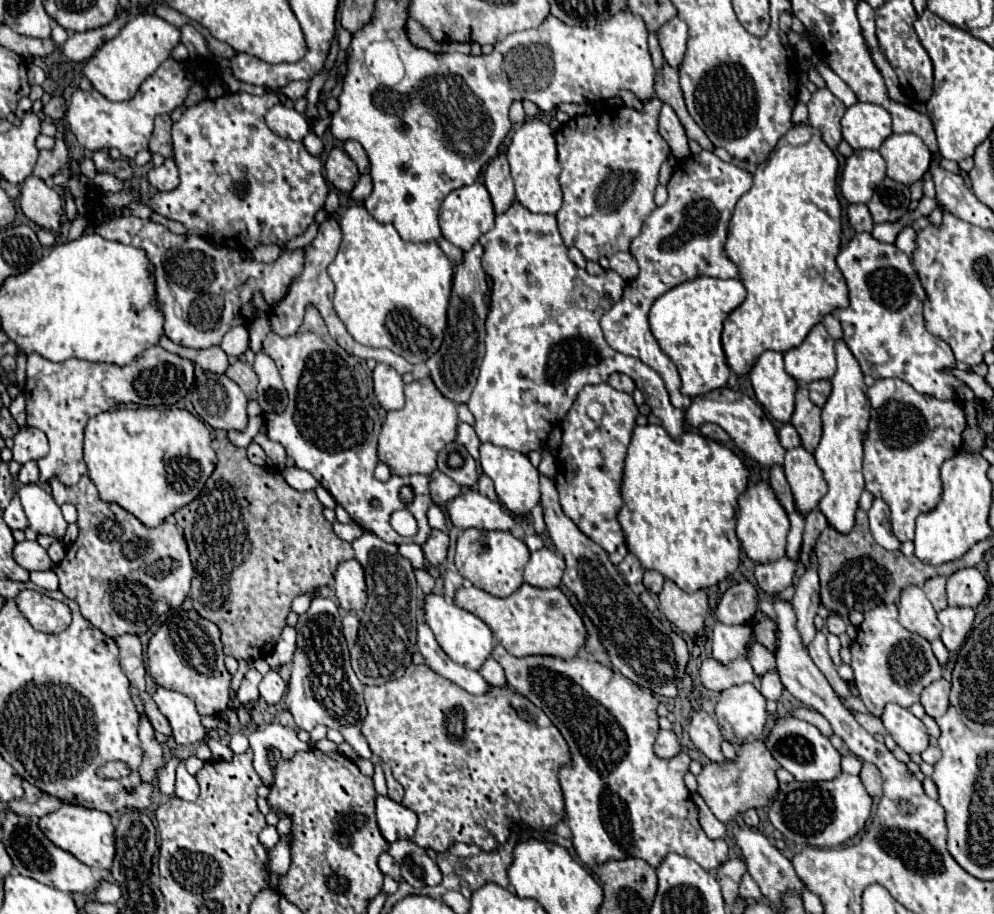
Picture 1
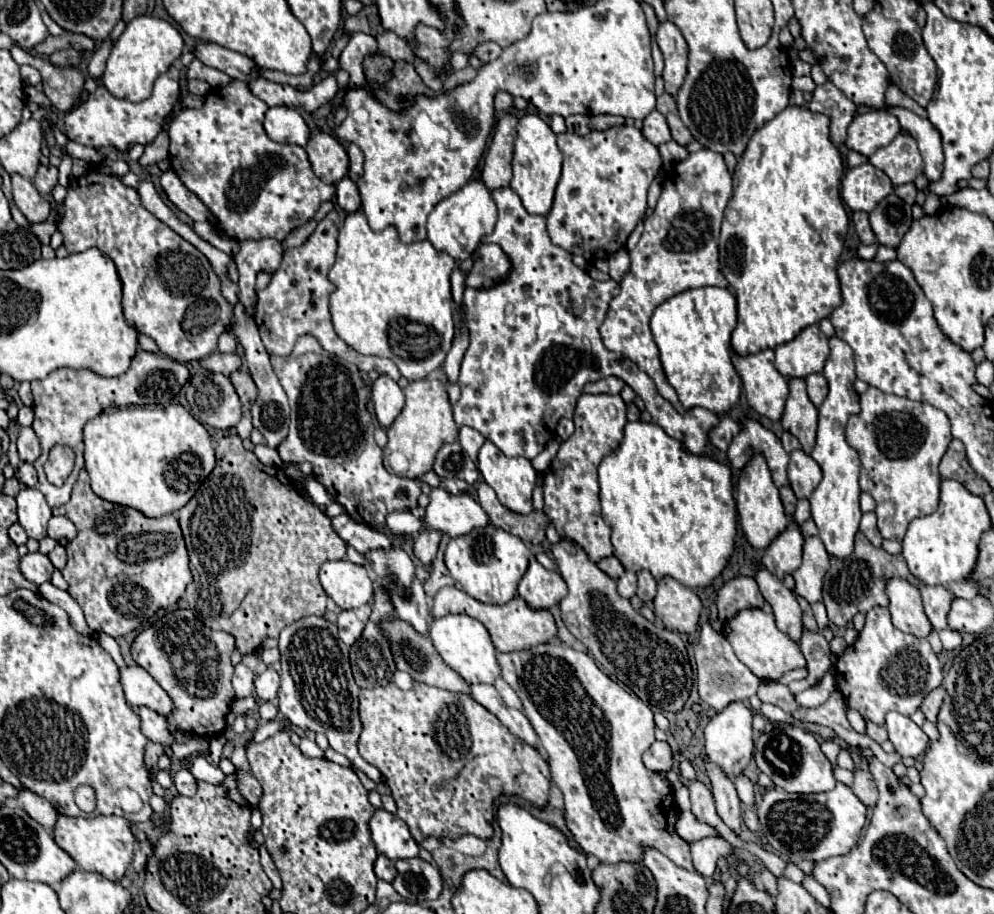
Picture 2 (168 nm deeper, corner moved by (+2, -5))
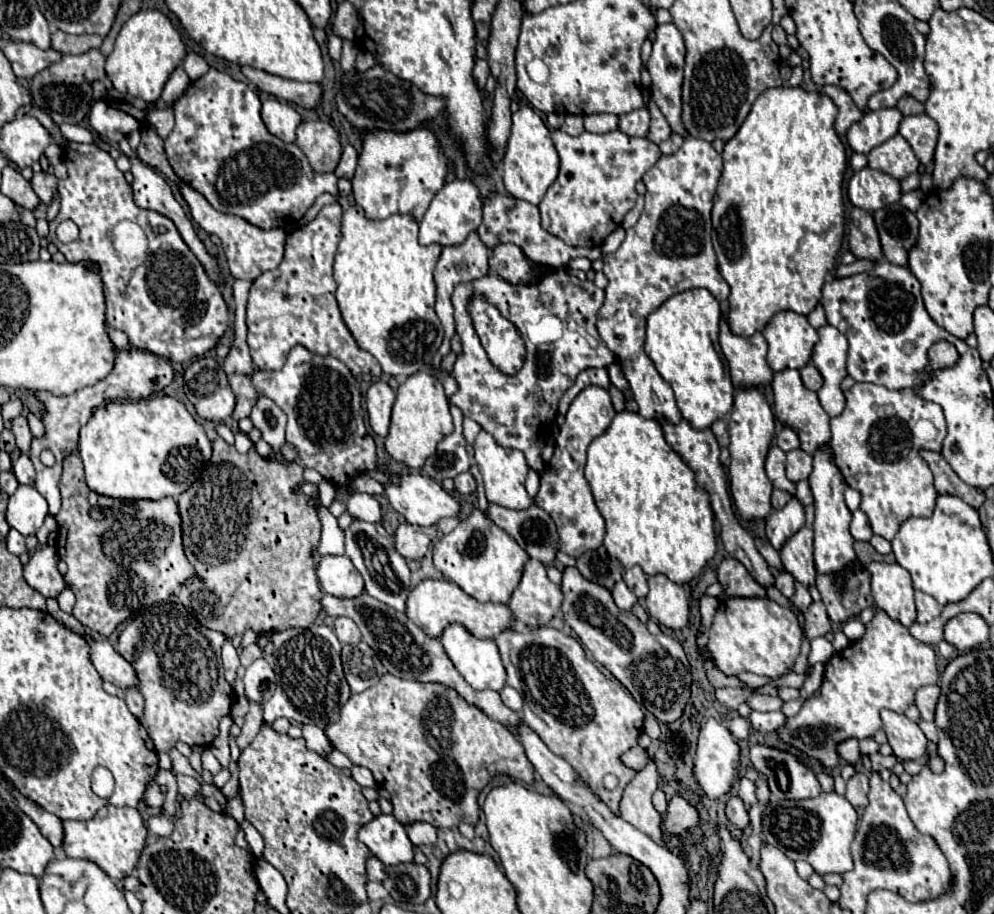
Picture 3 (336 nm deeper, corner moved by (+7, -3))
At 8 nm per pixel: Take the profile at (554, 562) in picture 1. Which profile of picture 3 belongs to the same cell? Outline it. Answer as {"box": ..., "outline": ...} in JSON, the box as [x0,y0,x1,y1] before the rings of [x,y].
{"box":[508,559,562,631],"outline":[[[530,559],[524,565],[524,573],[522,579],[518,583],[518,587],[512,593],[512,599],[508,603],[508,607],[514,611],[514,623],[512,630],[517,631],[517,623],[526,623],[528,627],[540,627],[546,625],[552,617],[556,617],[560,613],[560,603],[562,603],[562,589],[560,585],[552,583],[546,577],[546,567],[538,561],[538,559]]]}

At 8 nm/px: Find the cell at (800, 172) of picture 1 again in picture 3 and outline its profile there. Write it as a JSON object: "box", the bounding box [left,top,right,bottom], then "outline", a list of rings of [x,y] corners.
{"box":[712,87,846,337],"outline":[[[774,87],[764,91],[738,135],[724,145],[724,171],[718,181],[712,209],[712,243],[718,269],[730,285],[728,325],[738,337],[750,337],[772,321],[776,313],[794,311],[808,315],[822,301],[822,287],[844,237],[842,181],[846,149],[834,131],[838,107],[824,95],[806,93],[802,87]]]}

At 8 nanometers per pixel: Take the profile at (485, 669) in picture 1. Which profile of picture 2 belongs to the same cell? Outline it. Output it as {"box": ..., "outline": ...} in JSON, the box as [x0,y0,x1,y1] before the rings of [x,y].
{"box":[495,677,523,709],"outline":[[[501,677],[495,681],[495,689],[499,691],[499,695],[503,697],[503,701],[505,701],[509,707],[513,707],[513,709],[521,709],[521,707],[523,707],[521,701],[519,701],[519,697],[517,697],[517,693],[515,693]]]}

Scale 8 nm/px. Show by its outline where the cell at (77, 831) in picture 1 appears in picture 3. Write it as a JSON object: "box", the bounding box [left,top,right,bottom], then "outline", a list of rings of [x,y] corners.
{"box":[62,807,148,881],"outline":[[[102,807],[90,821],[64,821],[64,841],[62,849],[66,857],[88,859],[106,871],[114,881],[130,875],[138,863],[138,855],[146,843],[148,831],[138,809],[132,807]]]}

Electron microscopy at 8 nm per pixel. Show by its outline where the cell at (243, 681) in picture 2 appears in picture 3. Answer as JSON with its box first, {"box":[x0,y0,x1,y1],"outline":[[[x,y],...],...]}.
{"box":[222,641,240,685],"outline":[[[226,641],[224,647],[222,647],[222,661],[224,661],[224,669],[226,669],[226,681],[228,681],[230,685],[234,685],[234,681],[236,681],[236,671],[238,671],[238,667],[240,667],[240,659],[238,659],[238,653],[236,653],[236,649],[232,647],[230,641]]]}

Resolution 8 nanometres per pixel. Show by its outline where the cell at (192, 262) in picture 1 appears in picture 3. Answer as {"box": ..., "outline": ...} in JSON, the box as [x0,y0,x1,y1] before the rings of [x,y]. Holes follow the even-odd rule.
{"box":[48,143,228,363],"outline":[[[66,143],[64,163],[68,167],[68,177],[58,181],[58,193],[62,197],[62,203],[56,219],[50,221],[48,241],[52,241],[58,247],[58,251],[66,255],[66,261],[90,261],[98,269],[98,273],[102,275],[104,293],[106,293],[106,325],[112,325],[124,331],[130,337],[132,347],[152,351],[154,355],[160,355],[174,363],[190,361],[192,357],[200,357],[206,351],[210,351],[228,329],[226,303],[220,289],[214,283],[210,283],[206,271],[202,269],[194,253],[186,247],[186,243],[178,235],[178,229],[174,227],[174,223],[170,223],[170,219],[166,219],[164,215],[158,215],[156,211],[140,209],[132,199],[132,185],[124,179],[114,159],[106,151],[98,149],[96,145]],[[64,219],[74,221],[80,229],[80,237],[72,243],[60,243],[56,237],[56,227]],[[122,219],[130,219],[138,223],[148,237],[148,257],[142,265],[134,267],[112,245],[112,229]]]}

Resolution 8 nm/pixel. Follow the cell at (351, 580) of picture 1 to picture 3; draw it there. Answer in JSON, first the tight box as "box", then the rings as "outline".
{"box":[316,555,364,599],"outline":[[[324,555],[316,567],[322,589],[340,599],[354,599],[364,593],[364,581],[350,557]]]}

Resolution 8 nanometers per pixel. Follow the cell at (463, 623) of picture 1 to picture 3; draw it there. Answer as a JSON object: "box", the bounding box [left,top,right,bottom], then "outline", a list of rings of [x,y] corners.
{"box":[440,623,506,691],"outline":[[[450,623],[440,635],[440,643],[442,643],[446,655],[450,657],[450,661],[454,663],[454,667],[462,673],[462,677],[474,689],[478,689],[478,691],[482,691],[482,689],[500,691],[506,685],[506,669],[502,665],[502,659],[500,659],[500,653],[498,653],[498,647],[494,641],[478,639],[464,625]]]}

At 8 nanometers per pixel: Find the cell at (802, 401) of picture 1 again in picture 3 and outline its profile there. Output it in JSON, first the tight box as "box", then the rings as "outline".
{"box":[772,369,830,453],"outline":[[[784,369],[774,373],[774,381],[772,381],[772,391],[774,391],[774,413],[776,417],[788,425],[790,429],[794,429],[800,437],[800,449],[806,453],[814,453],[820,445],[828,443],[830,439],[830,417],[828,413],[822,409],[818,397],[814,391],[808,391],[802,381],[800,381],[800,373],[796,369]]]}

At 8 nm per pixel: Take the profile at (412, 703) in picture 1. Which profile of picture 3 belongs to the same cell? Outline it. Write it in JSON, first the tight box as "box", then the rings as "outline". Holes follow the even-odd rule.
{"box":[326,673,534,827],"outline":[[[386,673],[374,687],[348,699],[338,723],[326,729],[326,737],[332,747],[342,751],[354,765],[364,765],[372,771],[378,785],[392,795],[392,815],[402,825],[432,819],[436,827],[456,827],[460,821],[466,821],[466,815],[478,815],[476,799],[494,775],[508,775],[514,781],[534,783],[534,767],[526,759],[520,741],[502,723],[492,721],[454,689],[440,683],[406,681]],[[394,785],[400,785],[404,791],[396,791]]]}

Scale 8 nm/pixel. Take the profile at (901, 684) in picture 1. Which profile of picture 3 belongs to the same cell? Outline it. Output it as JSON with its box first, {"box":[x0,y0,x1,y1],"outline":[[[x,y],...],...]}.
{"box":[778,609,938,769],"outline":[[[876,609],[874,619],[866,625],[866,633],[862,639],[850,643],[846,649],[834,653],[834,657],[826,663],[824,679],[818,689],[818,695],[810,697],[798,715],[788,717],[786,725],[778,729],[780,737],[790,743],[792,747],[800,749],[808,757],[816,757],[826,769],[836,767],[838,753],[836,745],[848,737],[874,737],[880,729],[880,709],[890,709],[896,713],[904,713],[910,705],[914,705],[914,693],[922,685],[930,685],[938,681],[938,667],[936,667],[936,653],[930,645],[914,639],[910,631],[902,625],[892,621],[882,609]]]}

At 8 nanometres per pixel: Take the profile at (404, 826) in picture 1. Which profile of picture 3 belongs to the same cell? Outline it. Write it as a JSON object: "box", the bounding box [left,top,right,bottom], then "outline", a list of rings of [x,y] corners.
{"box":[358,815,414,865],"outline":[[[378,815],[358,831],[358,839],[376,855],[384,865],[408,863],[414,857],[414,845],[408,839],[404,825],[394,815]]]}

